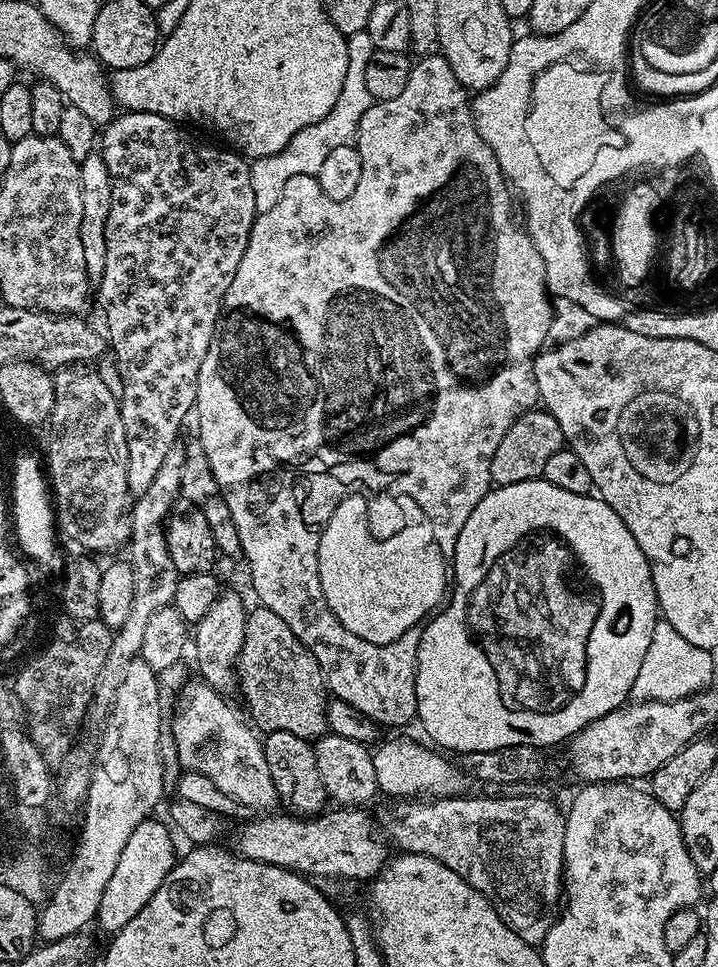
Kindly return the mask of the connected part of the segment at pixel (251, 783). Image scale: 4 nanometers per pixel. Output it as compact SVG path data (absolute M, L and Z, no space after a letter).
M195 683L184 684L182 692L188 695L188 701L177 710L176 717L172 720L172 744L176 747L174 756L179 767L210 778L218 790L235 800L237 805L244 806L246 804L250 808L264 808L260 810L275 809L272 807L278 804L276 787L274 780L270 778L270 766L266 766L264 741L258 735L257 729L249 723L245 713L239 707L236 709L228 701L229 697L225 693L214 690L206 683Z

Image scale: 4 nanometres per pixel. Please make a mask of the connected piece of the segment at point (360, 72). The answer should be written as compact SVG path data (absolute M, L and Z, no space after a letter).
M367 30L348 37L346 78L342 82L342 94L338 94L338 102L334 102L334 110L330 110L326 118L298 130L298 134L294 134L294 138L290 138L290 142L278 154L261 156L251 161L250 187L254 190L257 213L270 210L270 206L274 206L278 198L282 198L282 186L287 180L295 178L297 174L316 176L318 170L322 170L322 161L325 160L326 154L330 154L330 150L355 141L358 122L374 102L372 95L366 90L366 66L375 52L376 47L374 42L370 42Z

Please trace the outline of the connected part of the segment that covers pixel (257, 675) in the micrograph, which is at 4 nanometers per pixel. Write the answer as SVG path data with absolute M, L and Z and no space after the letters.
M256 606L256 609L253 607L249 611L246 618L246 638L242 638L242 650L236 656L236 683L238 692L244 695L243 707L251 723L261 733L286 730L286 734L298 734L298 738L315 742L328 732L326 706L330 693L325 685L322 670L314 654L310 654L310 650L306 650L306 646L298 642L294 630L290 630L290 626L286 626L286 622L282 622L282 618L274 614L274 610Z

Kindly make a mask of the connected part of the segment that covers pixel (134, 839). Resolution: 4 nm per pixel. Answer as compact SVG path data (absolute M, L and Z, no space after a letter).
M157 818L143 820L130 834L130 839L126 842L126 847L122 849L122 854L118 857L118 867L114 870L114 875L110 877L110 882L106 886L106 891L102 893L102 903L98 906L98 914L95 923L100 924L100 928L107 934L115 934L130 922L154 898L158 886L166 882L170 870L174 867L178 859L178 851L172 845L172 836L169 825L164 824Z

